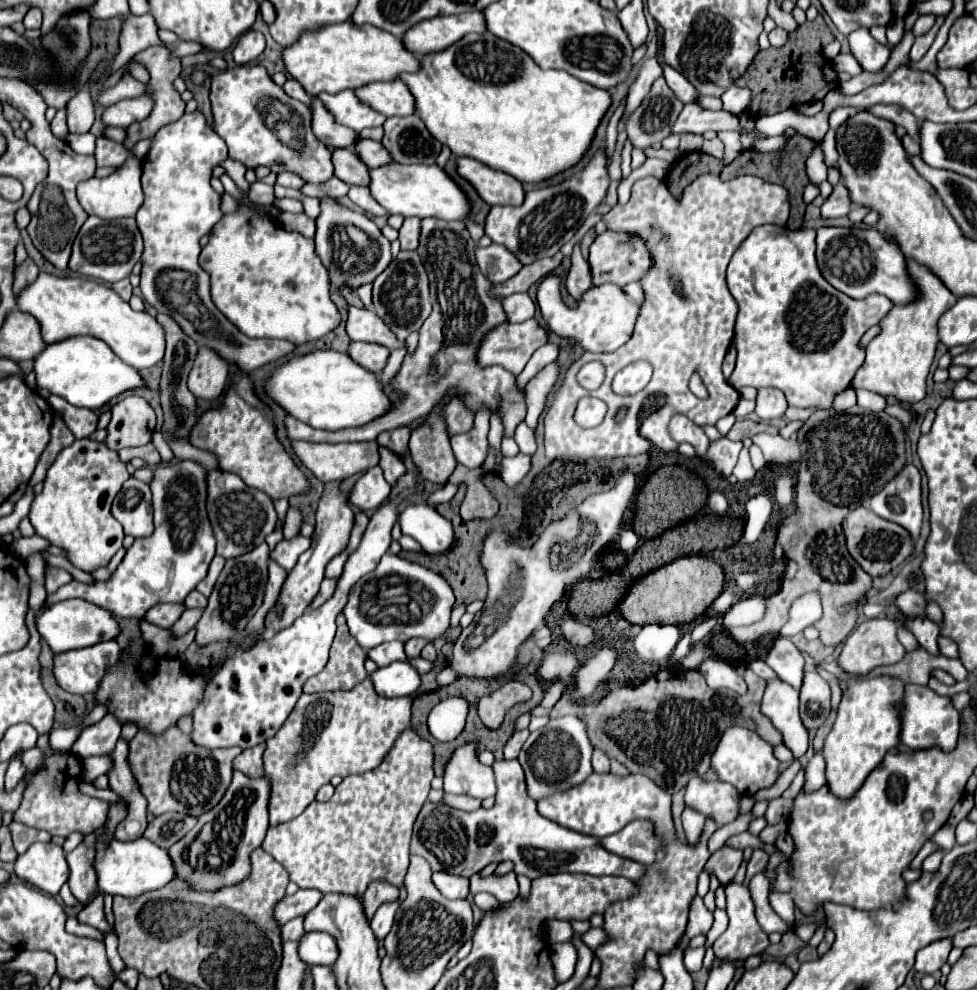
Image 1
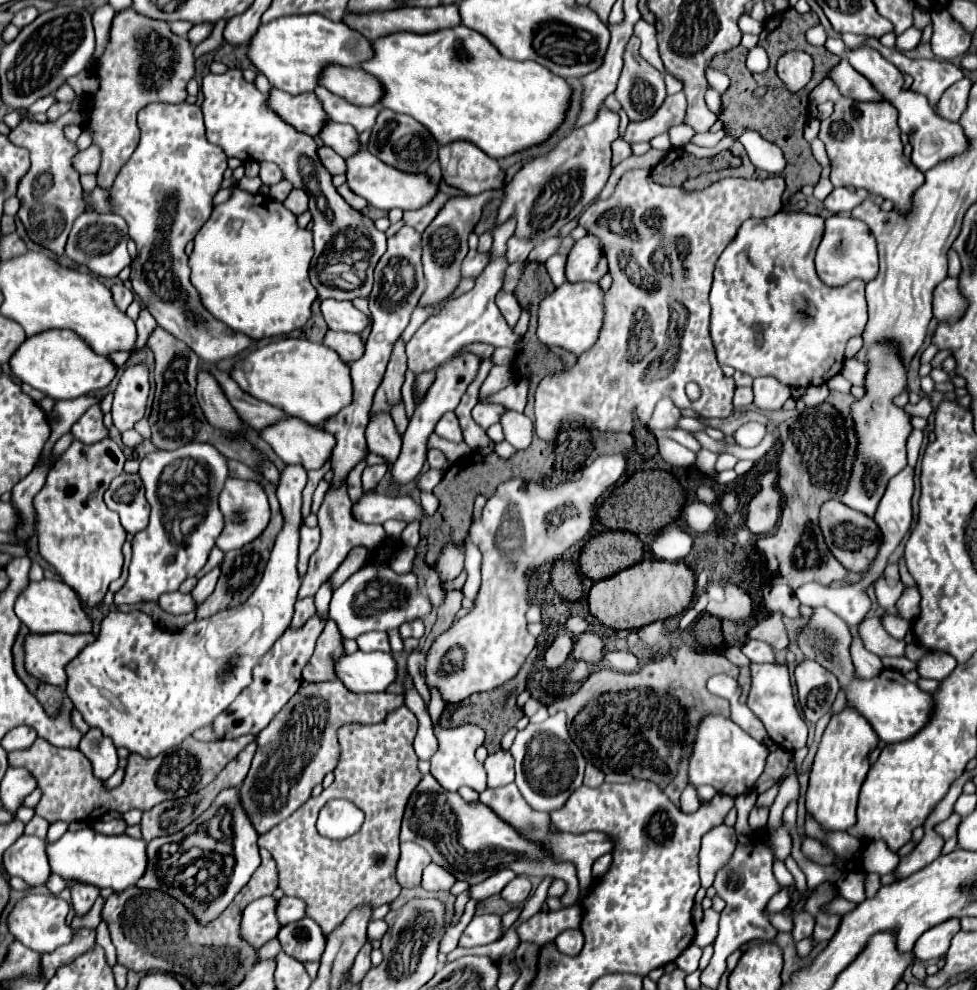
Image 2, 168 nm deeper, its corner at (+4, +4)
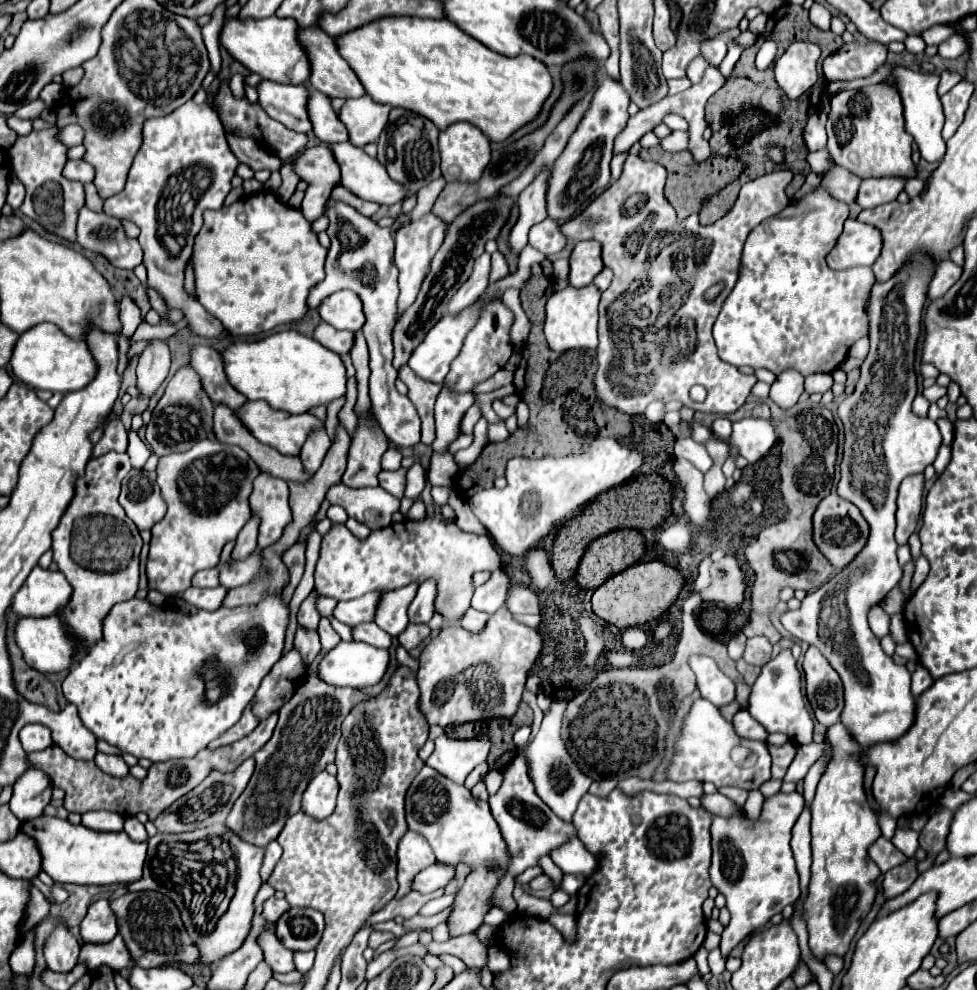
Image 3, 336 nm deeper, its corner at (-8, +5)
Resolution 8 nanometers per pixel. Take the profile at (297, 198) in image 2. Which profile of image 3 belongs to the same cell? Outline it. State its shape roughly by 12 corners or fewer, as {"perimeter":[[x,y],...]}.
{"perimeter":[[329,146],[305,148],[293,169],[307,182],[303,216],[323,214],[340,180]]}

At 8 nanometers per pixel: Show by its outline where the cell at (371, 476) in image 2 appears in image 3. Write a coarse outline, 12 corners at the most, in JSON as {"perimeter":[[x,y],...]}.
{"perimeter":[[391,446],[381,460],[387,470],[401,468],[401,452]]}

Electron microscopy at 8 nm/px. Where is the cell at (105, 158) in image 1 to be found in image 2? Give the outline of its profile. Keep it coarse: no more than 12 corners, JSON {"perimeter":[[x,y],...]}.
{"perimeter":[[97,145],[81,151],[75,161],[79,173],[95,173],[101,165]]}

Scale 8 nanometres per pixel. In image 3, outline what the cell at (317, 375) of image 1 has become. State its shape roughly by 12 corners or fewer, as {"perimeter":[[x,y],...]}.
{"perimeter":[[295,330],[221,358],[247,400],[299,414],[345,396],[341,356]]}

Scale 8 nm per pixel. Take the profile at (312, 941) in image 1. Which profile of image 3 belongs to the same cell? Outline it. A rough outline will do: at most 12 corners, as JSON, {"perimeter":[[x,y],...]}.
{"perimeter":[[289,908],[275,934],[289,950],[313,950],[325,922],[313,908]]}

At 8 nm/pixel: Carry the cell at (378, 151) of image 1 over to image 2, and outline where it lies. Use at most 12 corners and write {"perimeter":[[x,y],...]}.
{"perimeter":[[329,121],[319,137],[341,157],[363,149],[351,125]]}

